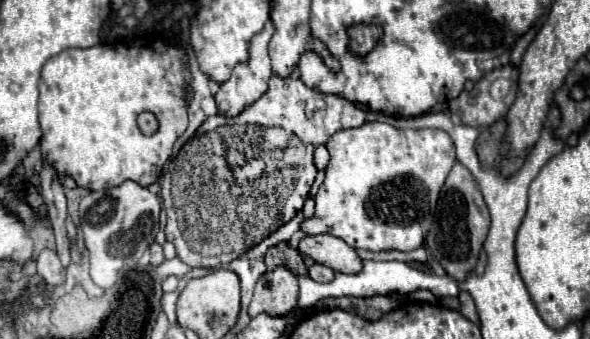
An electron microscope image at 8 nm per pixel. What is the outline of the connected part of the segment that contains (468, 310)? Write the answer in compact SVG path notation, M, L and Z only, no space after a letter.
M460 291L458 299L460 299L460 303L462 303L462 307L460 307L460 313L462 313L464 317L468 317L470 321L476 321L476 323L478 323L478 315L476 315L476 307L474 307L474 301L472 301L472 297L470 297L466 291Z

